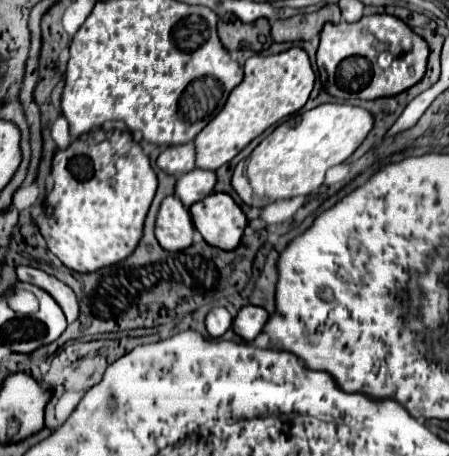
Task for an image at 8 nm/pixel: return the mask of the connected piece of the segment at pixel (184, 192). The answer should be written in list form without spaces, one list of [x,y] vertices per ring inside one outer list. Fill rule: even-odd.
[[[194,169],[194,171],[188,171],[186,175],[178,177],[174,195],[184,203],[184,207],[190,207],[190,205],[202,201],[206,195],[210,195],[214,191],[214,185],[216,185],[214,171]]]

